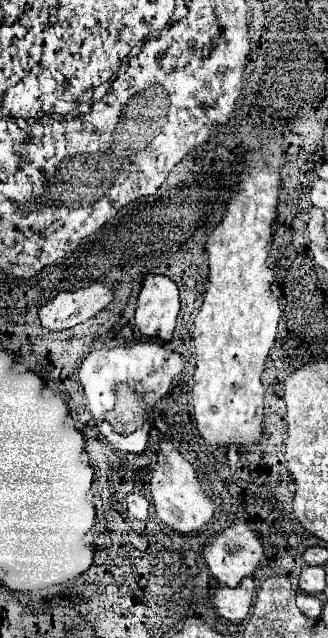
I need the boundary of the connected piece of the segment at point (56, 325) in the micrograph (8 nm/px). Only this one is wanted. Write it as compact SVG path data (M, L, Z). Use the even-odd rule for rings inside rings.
M93 283L79 291L63 291L51 303L39 309L41 327L47 331L63 331L75 327L99 313L113 299L113 289Z

